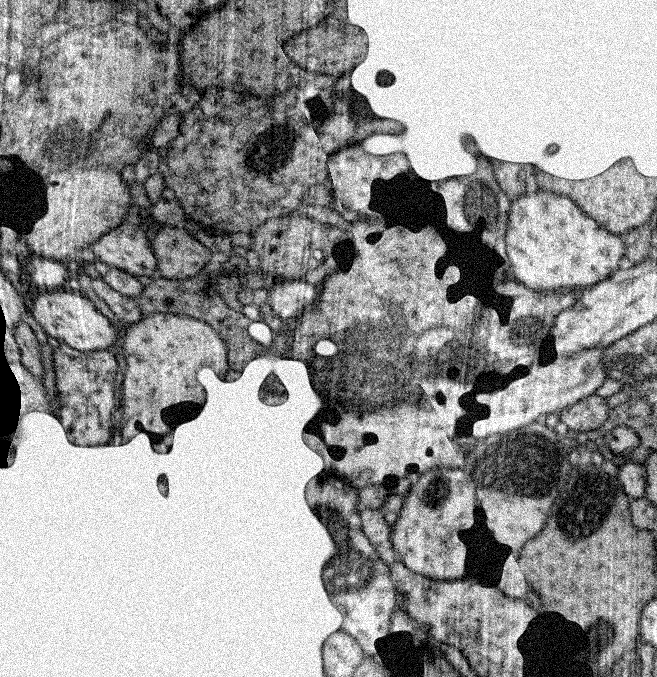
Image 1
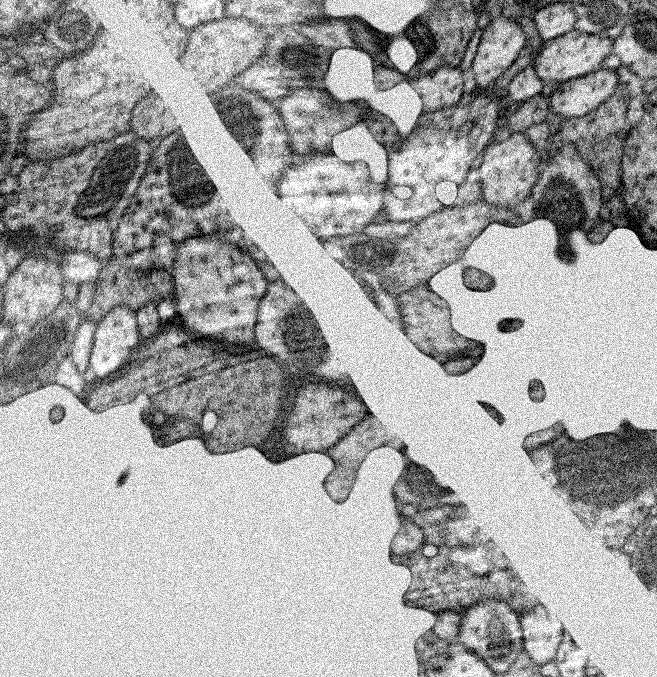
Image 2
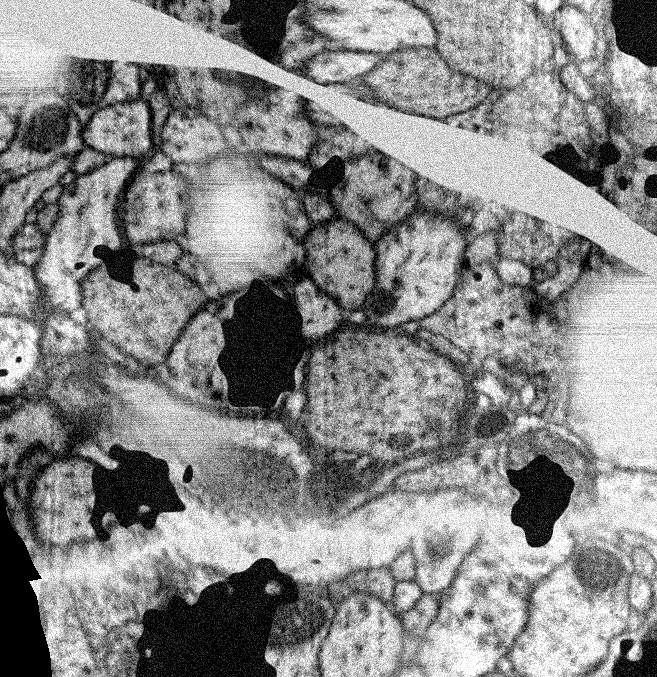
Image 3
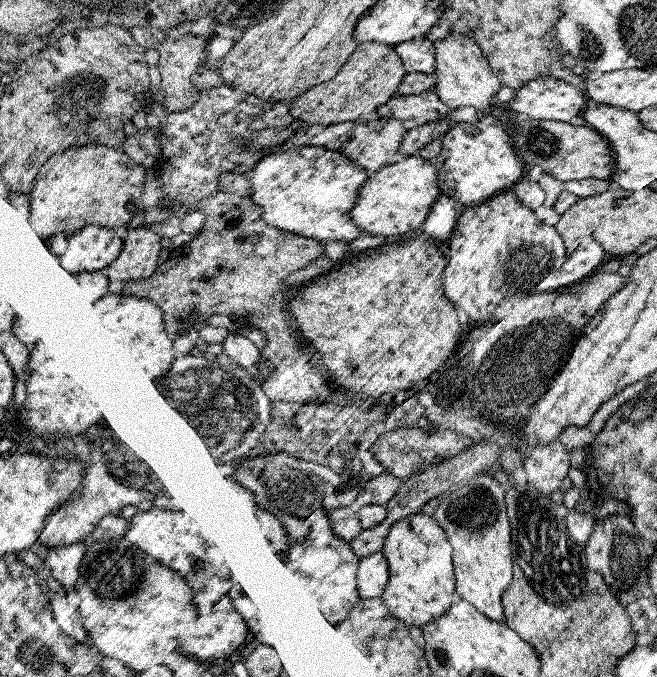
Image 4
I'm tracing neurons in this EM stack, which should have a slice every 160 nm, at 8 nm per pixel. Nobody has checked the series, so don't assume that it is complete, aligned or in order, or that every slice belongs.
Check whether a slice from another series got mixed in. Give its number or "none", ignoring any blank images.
none

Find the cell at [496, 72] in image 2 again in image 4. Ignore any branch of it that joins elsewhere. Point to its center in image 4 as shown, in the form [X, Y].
[636, 89]

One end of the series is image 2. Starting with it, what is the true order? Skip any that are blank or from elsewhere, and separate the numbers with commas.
2, 1, 3, 4

